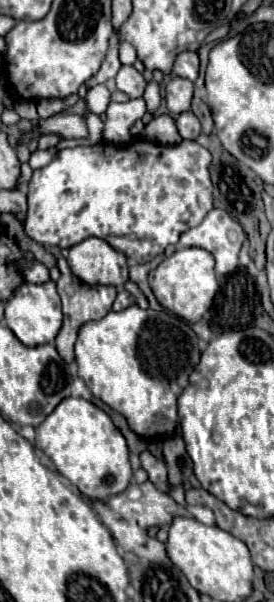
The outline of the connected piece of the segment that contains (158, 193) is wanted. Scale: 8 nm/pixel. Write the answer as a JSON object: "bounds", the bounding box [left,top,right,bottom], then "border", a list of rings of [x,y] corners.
{"bounds":[25,139,213,263],"border":[[[138,139],[126,147],[101,143],[63,149],[47,167],[33,171],[27,185],[29,205],[25,233],[41,245],[57,245],[59,249],[69,249],[87,237],[99,237],[113,249],[125,253],[129,261],[149,263],[153,257],[161,255],[169,243],[177,243],[183,231],[197,227],[197,223],[201,223],[201,219],[213,209],[209,163],[211,153],[197,141],[181,141],[173,147],[165,147]]]}

